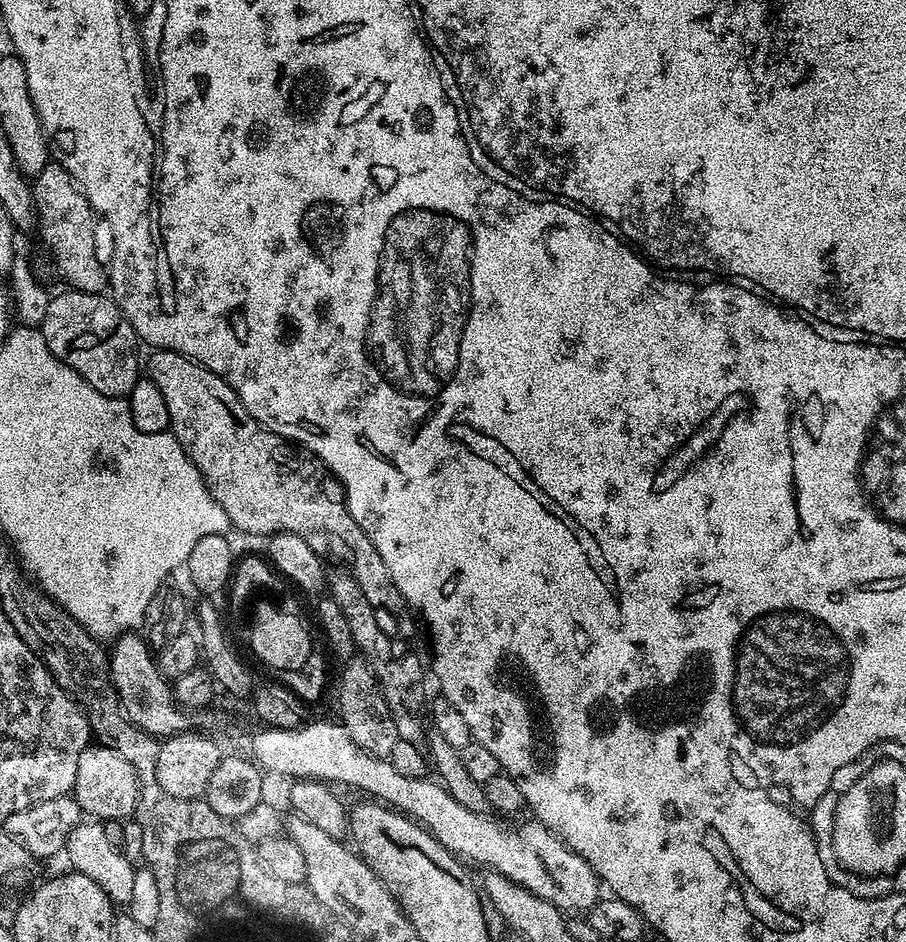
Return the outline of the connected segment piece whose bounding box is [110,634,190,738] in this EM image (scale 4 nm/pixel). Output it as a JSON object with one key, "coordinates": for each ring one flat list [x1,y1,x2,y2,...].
{"coordinates":[[125,634,119,637,110,648,110,667,112,684,120,695,120,703,124,705,124,711,129,718,142,731,157,738,167,738,189,731,189,713,180,707,173,685,164,679,160,667,156,665,156,656,150,651,143,635]]}

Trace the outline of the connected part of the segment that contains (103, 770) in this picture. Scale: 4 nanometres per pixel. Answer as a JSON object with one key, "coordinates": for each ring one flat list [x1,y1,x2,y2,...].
{"coordinates":[[90,746,78,758,78,774,74,778,71,795,76,797,81,813,96,822,118,820,121,822,135,817,140,801,140,783,134,766,118,754,118,750,103,746]]}

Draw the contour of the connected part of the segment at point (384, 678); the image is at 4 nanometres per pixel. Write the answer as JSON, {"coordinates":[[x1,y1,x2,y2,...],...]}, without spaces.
{"coordinates":[[336,570,327,577,326,588,330,593,330,599,342,606,342,614,346,614,346,623,350,625,350,634,354,634,359,655,362,657,368,669,374,674,374,678,380,683,382,694,392,711,394,726,398,726,398,734,406,742,414,742,423,745,426,740,426,720,420,717,420,707,424,704,424,668,420,660,407,648,403,639,391,636,380,625,377,609,362,594,358,582,347,570]]}

